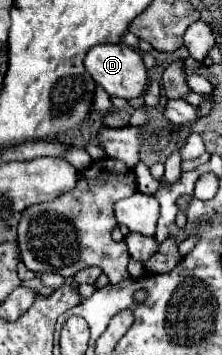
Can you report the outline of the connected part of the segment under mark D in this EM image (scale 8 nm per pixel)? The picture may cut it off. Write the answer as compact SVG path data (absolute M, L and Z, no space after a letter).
M126 43L118 45L98 45L92 49L84 59L86 71L94 77L94 81L104 87L104 91L110 97L122 97L122 99L136 99L142 97L150 85L150 77L146 71L146 65L142 61L142 55L128 47Z

